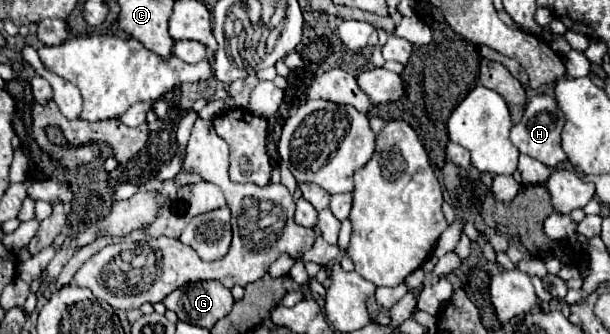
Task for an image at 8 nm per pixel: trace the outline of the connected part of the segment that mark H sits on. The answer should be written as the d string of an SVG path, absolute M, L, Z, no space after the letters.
M541 93L541 95L535 95L527 103L527 109L525 109L525 115L523 115L521 123L511 129L511 141L521 153L541 161L547 167L557 167L561 161L567 159L567 155L561 147L561 129L563 129L563 125L565 125L565 117L563 117L563 111L561 111L557 99L553 95Z

